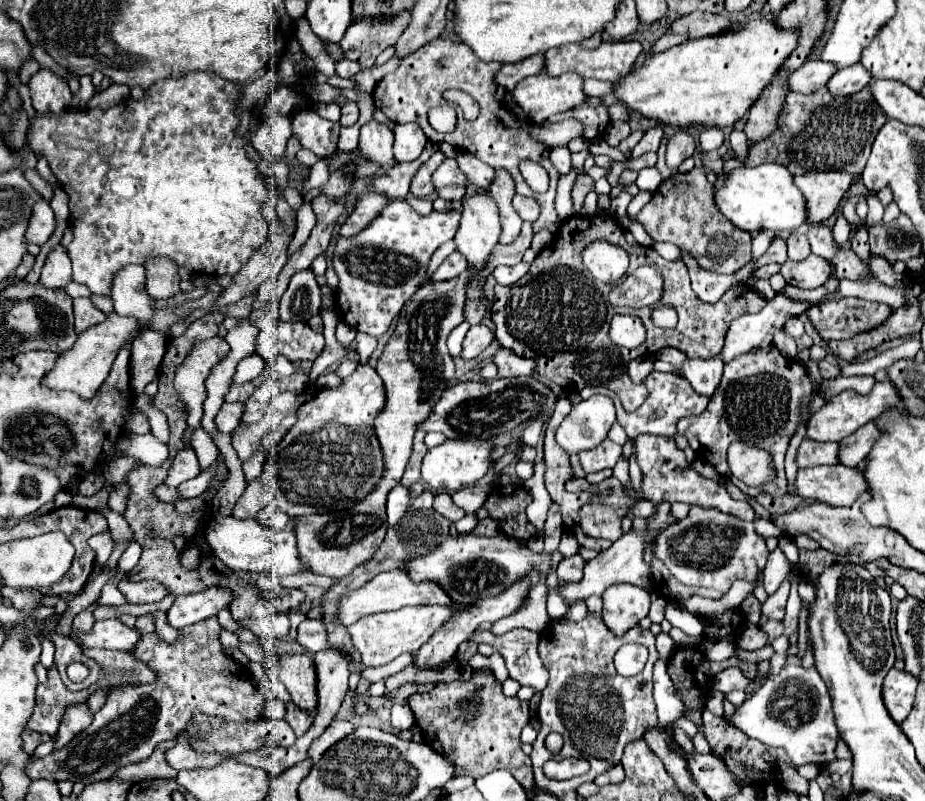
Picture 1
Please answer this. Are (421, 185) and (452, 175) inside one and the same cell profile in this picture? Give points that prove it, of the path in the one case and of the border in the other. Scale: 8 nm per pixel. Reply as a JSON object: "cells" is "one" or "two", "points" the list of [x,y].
{"cells":"two","points":[[437,191],[432,176],[447,158]]}

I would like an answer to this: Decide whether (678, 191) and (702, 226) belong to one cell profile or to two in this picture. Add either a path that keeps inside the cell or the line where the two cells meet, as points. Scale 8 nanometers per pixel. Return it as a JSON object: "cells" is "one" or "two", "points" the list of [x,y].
{"cells":"one","points":[[698,215]]}

